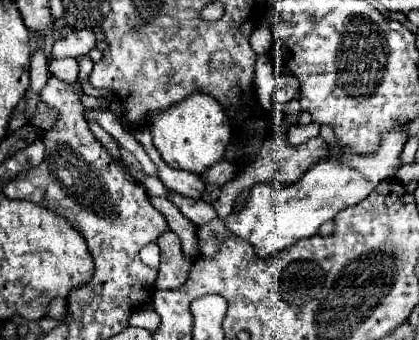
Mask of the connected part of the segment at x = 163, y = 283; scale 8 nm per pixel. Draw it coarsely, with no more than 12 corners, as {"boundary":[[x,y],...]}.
{"boundary":[[174,232],[158,238],[156,288],[178,290],[194,260],[184,256]]}

